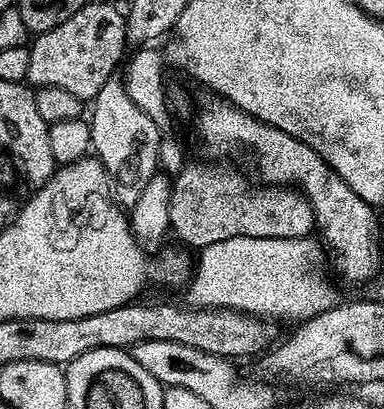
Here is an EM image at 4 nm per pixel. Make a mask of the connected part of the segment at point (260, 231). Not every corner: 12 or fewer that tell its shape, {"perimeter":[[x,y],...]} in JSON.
{"perimeter":[[187,163],[170,229],[187,249],[300,238],[314,211],[290,186]]}

